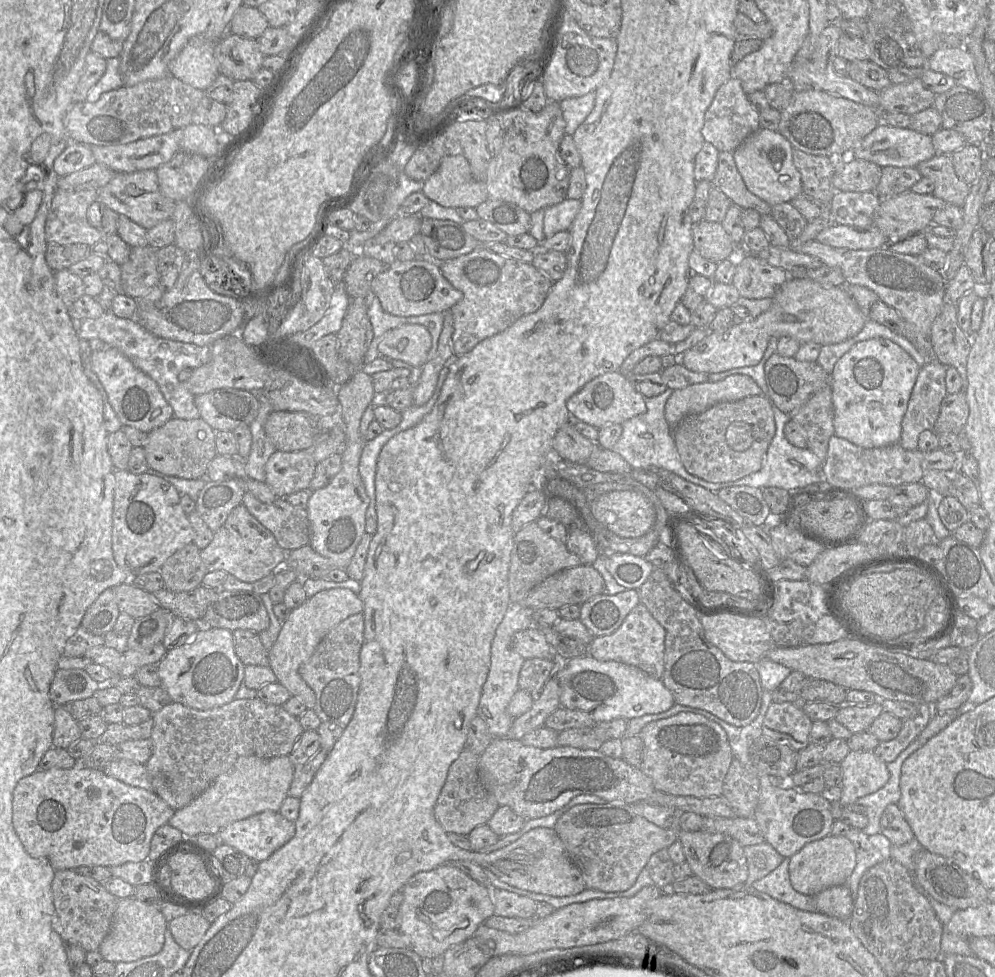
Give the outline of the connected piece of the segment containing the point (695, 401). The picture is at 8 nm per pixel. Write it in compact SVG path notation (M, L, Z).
M735 374L730 375L725 379L717 382L704 382L699 384L693 384L684 389L674 390L672 392L672 395L669 397L665 405L665 419L670 429L672 430L673 435L674 428L676 428L678 423L685 416L700 414L720 402L734 402L749 396L758 396L758 395L763 395L761 388L756 384L756 382L751 377L747 375Z

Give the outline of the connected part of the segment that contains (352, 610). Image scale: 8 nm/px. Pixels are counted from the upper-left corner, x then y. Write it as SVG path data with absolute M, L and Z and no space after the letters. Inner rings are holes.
M348 588L322 590L306 599L299 607L291 610L282 624L277 640L269 650L269 663L277 680L291 694L299 698L307 709L313 709L316 702L314 691L302 679L299 668L314 653L326 634L349 616L363 612L364 605L358 594Z

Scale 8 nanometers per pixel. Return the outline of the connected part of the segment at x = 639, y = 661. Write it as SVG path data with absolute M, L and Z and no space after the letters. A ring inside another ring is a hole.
M638 604L625 617L621 626L610 635L594 637L589 645L589 655L598 661L617 661L635 666L655 679L664 672L666 631L651 615L645 605Z

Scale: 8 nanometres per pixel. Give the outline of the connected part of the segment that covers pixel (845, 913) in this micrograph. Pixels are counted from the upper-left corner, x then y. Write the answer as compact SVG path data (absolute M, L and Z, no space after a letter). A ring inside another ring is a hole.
M846 885L829 887L814 897L820 913L848 921L853 913L854 900Z

